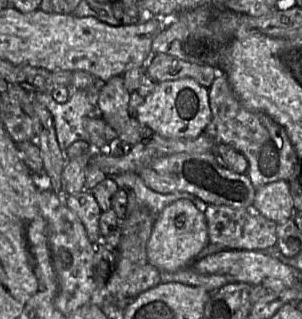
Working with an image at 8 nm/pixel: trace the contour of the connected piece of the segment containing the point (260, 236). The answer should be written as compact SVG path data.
M207 204L204 212L209 243L231 250L265 250L277 244L277 223L263 216L254 206L232 208L226 205Z

